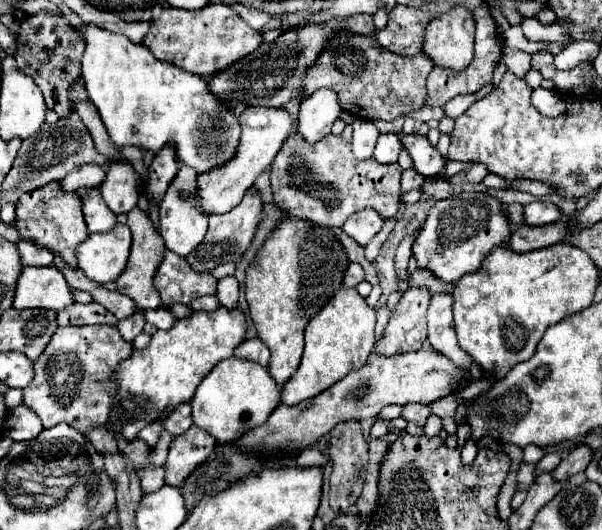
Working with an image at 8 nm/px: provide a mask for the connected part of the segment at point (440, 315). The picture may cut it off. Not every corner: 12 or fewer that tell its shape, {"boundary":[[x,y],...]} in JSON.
{"boundary":[[434,294],[428,342],[460,368],[472,358],[456,340],[452,294]]}

